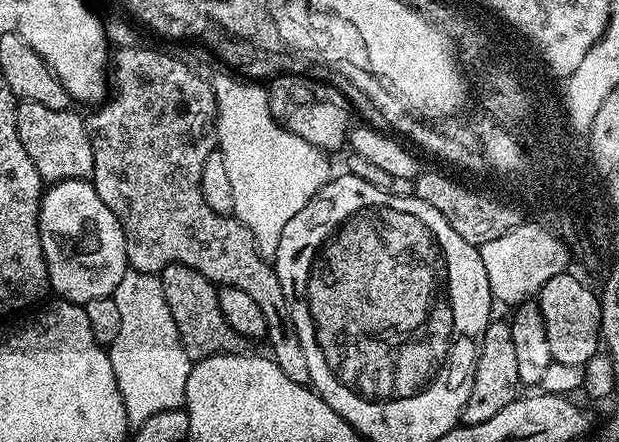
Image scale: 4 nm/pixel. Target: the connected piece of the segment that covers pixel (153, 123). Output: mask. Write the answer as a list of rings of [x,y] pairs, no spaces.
[[[123,47],[116,55],[114,52],[109,87],[110,98],[98,104],[92,110],[95,112],[86,116],[85,122],[93,145],[91,179],[97,197],[109,205],[113,217],[117,217],[125,233],[128,268],[154,275],[162,273],[171,263],[180,263],[189,269],[197,269],[197,273],[216,285],[245,289],[245,293],[257,301],[265,317],[265,343],[271,346],[270,358],[275,360],[289,381],[310,384],[305,349],[301,349],[301,337],[297,337],[297,325],[293,325],[293,317],[285,301],[285,289],[281,289],[281,281],[277,281],[274,266],[261,257],[257,241],[253,241],[253,233],[245,229],[243,222],[209,209],[201,193],[203,162],[209,153],[217,150],[217,101],[210,82],[202,79],[189,64],[163,51],[154,51],[151,47]]]

